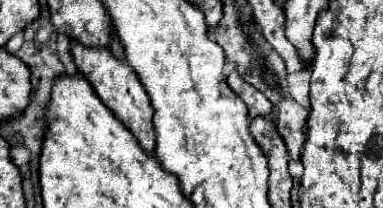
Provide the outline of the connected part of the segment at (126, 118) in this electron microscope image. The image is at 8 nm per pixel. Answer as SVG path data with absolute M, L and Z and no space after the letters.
M72 42L72 56L78 70L92 84L100 100L134 134L140 148L146 152L154 152L154 128L152 128L154 108L150 106L150 98L144 86L140 84L136 72L132 70L132 66L128 66L128 62L124 60L116 60L108 50L84 50L84 46L76 46L76 42Z

